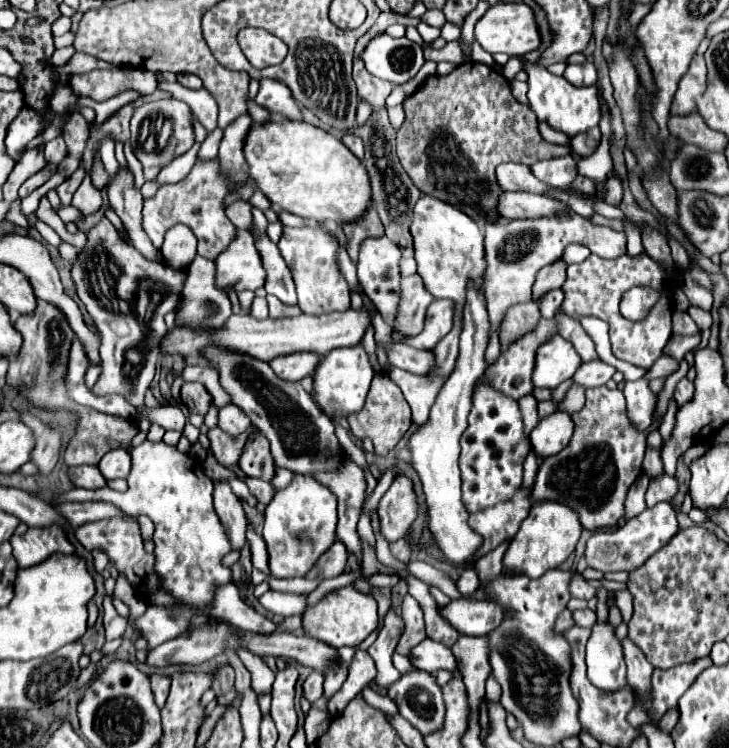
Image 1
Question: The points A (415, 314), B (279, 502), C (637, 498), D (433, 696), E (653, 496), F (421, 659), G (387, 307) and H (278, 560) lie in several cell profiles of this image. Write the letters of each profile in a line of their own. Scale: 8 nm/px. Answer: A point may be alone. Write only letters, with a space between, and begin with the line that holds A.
A
B H
C
D
E
F
G

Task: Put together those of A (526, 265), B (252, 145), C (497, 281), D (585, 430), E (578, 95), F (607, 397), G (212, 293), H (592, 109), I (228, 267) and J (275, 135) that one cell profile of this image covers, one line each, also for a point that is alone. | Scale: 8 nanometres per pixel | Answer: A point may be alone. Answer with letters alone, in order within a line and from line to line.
A C
B J
D F
E H
G
I

